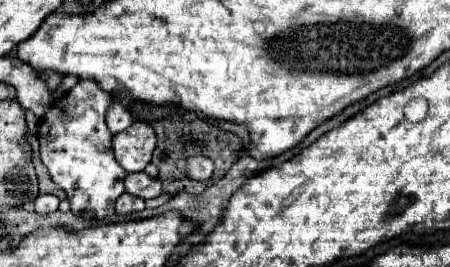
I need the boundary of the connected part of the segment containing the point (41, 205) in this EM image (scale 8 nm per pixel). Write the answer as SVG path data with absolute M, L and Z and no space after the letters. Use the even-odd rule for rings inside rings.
M39 194L35 198L35 210L39 214L47 214L47 212L55 212L59 206L59 198L53 194Z

